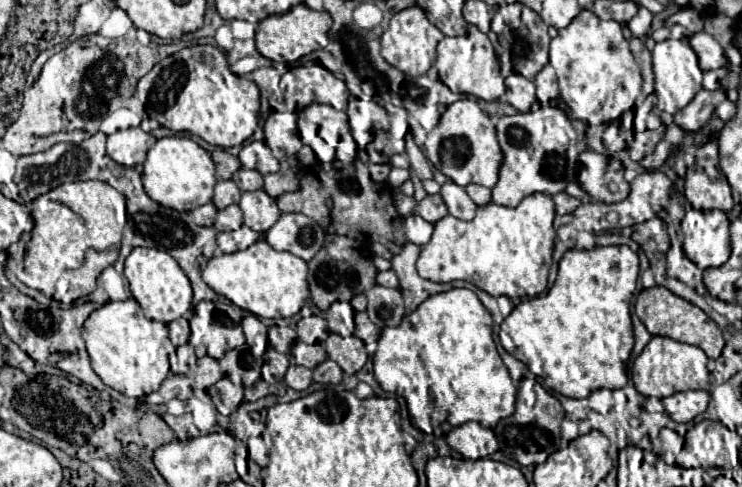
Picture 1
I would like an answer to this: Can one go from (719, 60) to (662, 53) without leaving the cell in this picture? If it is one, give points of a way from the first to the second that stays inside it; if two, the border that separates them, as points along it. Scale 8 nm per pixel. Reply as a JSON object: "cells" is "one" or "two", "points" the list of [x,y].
{"cells":"two","points":[[688,39],[691,48],[693,48],[695,54],[698,55],[699,66],[702,67],[704,71]]}

